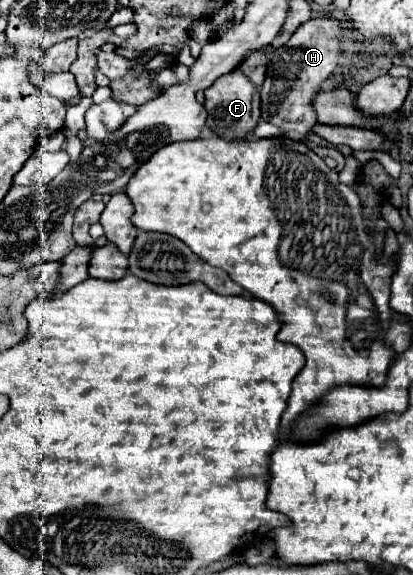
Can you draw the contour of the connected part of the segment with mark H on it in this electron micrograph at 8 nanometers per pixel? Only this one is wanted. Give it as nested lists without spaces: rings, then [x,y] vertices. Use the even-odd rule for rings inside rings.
[[[317,17],[309,19],[305,25],[301,25],[293,37],[273,53],[273,63],[267,67],[267,75],[261,87],[261,117],[267,123],[273,123],[287,133],[305,137],[311,129],[311,125],[317,123],[315,111],[313,111],[313,97],[317,91],[321,91],[323,83],[333,75],[333,69],[339,65],[339,59],[343,55],[341,47],[343,41],[339,39],[341,33],[347,29],[341,27],[341,21],[329,19],[329,17]]]

